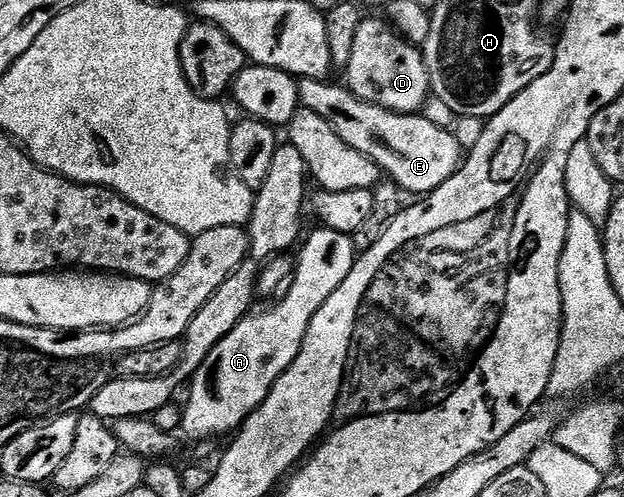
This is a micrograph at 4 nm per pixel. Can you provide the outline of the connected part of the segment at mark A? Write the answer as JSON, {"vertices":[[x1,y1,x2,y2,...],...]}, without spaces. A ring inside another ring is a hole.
{"vertices":[[319,226,319,231,314,231,301,244,302,252,298,255,298,263,293,264,292,278,285,288,284,294,270,307,270,311,258,311,246,314,243,319,215,348,204,358,204,363,195,372,189,384,190,396,184,402,182,413,181,434,193,441,214,441,217,435,229,436,237,432,242,422,268,397,272,385,286,372,288,365,296,361,296,353,304,345,304,337,308,333,308,325,312,325,312,317,340,289,344,277,352,273,352,265,356,258,354,240,343,232,334,232,328,226]]}

